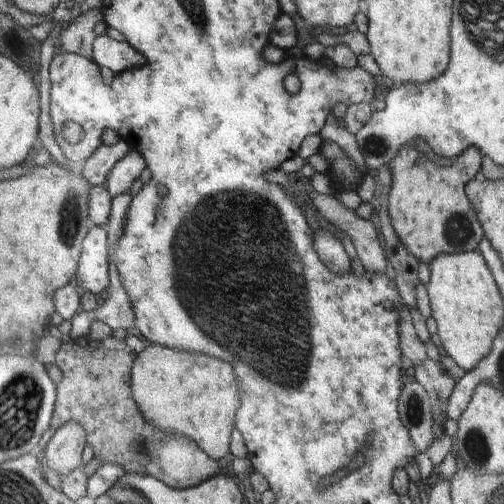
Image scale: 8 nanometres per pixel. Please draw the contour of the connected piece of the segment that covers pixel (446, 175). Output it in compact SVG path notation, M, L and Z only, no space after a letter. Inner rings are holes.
M403 144L401 150L391 158L387 166L391 174L391 186L387 195L387 213L393 230L397 232L397 238L401 244L405 244L405 250L417 261L428 264L437 254L458 254L476 251L478 243L483 237L479 220L464 194L465 184L472 180L480 171L482 153L479 148L469 146L465 148L451 166L437 166L428 158L418 160L418 152L414 144Z

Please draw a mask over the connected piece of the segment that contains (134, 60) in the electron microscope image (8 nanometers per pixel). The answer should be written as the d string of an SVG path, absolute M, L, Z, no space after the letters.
M101 35L95 40L94 50L93 61L108 68L114 76L147 64L145 56L126 40L117 42L109 36Z

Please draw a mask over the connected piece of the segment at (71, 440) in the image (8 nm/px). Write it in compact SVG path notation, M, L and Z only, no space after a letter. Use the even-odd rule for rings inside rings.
M69 422L56 430L50 440L45 448L45 459L48 466L60 477L84 466L83 450L88 442L83 426Z

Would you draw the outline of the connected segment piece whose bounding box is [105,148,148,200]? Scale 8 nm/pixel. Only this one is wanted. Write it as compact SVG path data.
M135 148L130 151L116 163L105 181L105 186L111 194L111 199L121 196L121 194L130 193L131 186L140 179L141 174L148 168L143 154Z

